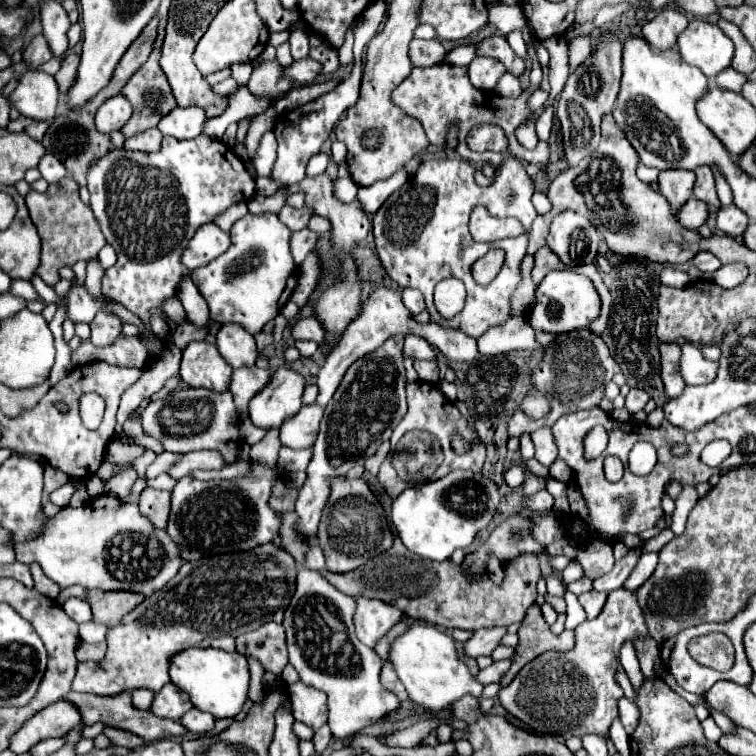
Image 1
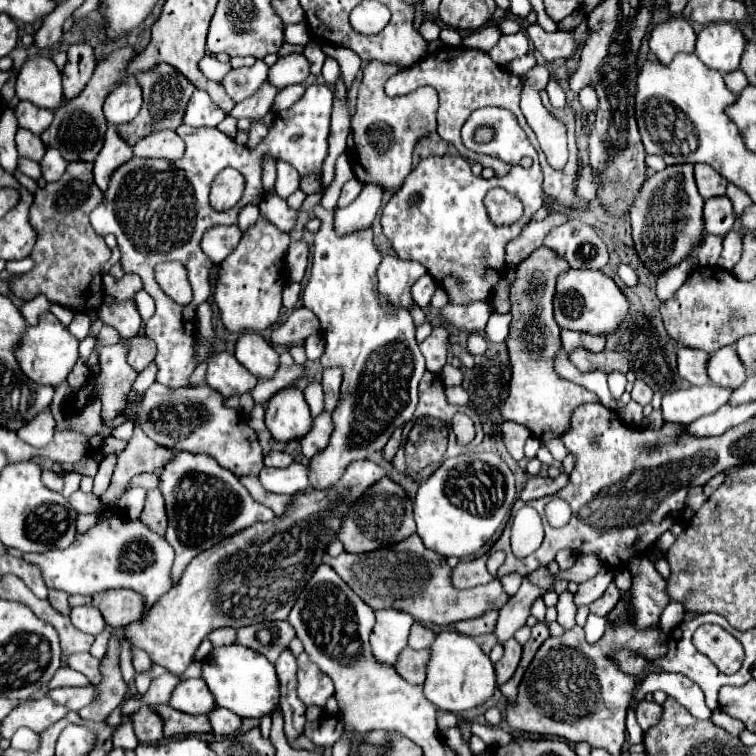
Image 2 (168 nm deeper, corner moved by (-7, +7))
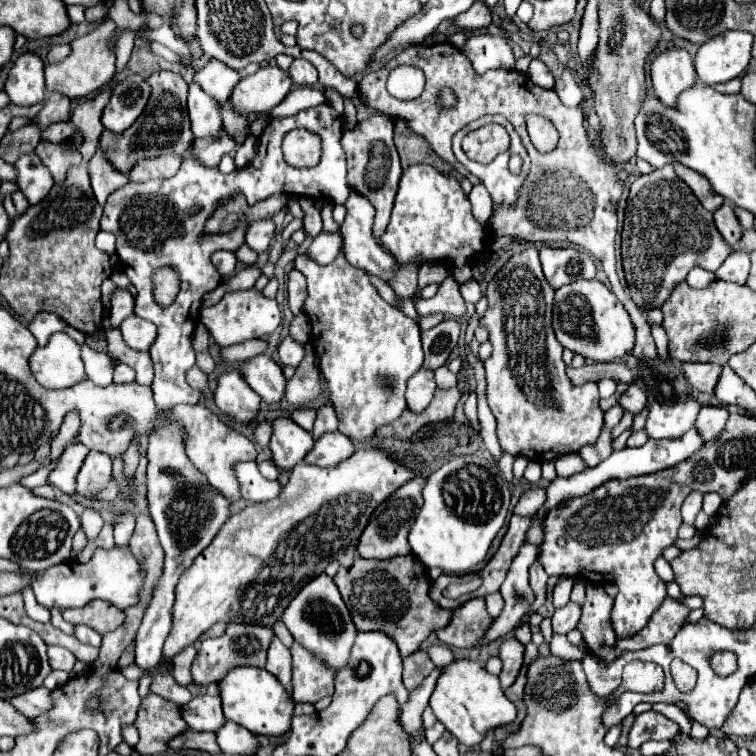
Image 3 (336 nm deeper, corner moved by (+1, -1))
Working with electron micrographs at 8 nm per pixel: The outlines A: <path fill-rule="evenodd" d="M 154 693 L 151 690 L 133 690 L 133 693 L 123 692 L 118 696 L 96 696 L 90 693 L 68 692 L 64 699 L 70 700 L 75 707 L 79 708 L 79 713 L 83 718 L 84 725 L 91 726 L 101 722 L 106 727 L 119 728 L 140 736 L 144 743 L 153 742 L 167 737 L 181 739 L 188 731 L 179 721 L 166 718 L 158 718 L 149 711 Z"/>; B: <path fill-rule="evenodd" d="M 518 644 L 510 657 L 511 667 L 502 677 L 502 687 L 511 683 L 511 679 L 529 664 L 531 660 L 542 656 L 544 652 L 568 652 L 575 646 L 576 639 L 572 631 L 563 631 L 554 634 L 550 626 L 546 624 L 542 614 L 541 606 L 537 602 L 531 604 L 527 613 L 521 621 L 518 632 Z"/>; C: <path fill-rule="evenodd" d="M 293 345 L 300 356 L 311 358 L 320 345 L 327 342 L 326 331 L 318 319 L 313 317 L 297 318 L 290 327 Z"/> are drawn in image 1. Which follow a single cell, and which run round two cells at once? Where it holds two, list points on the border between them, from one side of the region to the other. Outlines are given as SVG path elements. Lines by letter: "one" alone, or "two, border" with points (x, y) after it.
A: two, border (131, 693), (132, 704), (140, 709), (148, 710)
B: one
C: two, border (293, 340), (310, 339), (316, 341), (319, 345)

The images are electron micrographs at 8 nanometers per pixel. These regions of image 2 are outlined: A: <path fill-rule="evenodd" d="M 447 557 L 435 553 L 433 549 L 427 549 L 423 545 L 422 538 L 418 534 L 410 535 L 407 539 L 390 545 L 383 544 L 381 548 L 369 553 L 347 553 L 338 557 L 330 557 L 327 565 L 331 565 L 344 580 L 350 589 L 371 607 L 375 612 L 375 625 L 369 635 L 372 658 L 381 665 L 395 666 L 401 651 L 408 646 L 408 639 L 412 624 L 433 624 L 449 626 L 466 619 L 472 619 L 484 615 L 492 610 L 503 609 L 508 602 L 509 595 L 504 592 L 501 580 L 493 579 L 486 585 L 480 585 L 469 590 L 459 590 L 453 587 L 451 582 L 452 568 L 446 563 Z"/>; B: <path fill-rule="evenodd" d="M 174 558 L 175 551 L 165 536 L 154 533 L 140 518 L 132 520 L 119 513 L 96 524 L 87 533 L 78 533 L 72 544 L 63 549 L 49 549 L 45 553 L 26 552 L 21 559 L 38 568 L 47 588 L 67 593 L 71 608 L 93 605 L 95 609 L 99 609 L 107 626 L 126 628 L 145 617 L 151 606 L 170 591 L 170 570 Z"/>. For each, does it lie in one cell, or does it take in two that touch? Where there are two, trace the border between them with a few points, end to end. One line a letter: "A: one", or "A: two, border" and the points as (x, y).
A: two, border (375, 612), (378, 609), (394, 608), (407, 612), (414, 621)
B: two, border (69, 596), (89, 595), (110, 588), (129, 588), (142, 598), (141, 617)

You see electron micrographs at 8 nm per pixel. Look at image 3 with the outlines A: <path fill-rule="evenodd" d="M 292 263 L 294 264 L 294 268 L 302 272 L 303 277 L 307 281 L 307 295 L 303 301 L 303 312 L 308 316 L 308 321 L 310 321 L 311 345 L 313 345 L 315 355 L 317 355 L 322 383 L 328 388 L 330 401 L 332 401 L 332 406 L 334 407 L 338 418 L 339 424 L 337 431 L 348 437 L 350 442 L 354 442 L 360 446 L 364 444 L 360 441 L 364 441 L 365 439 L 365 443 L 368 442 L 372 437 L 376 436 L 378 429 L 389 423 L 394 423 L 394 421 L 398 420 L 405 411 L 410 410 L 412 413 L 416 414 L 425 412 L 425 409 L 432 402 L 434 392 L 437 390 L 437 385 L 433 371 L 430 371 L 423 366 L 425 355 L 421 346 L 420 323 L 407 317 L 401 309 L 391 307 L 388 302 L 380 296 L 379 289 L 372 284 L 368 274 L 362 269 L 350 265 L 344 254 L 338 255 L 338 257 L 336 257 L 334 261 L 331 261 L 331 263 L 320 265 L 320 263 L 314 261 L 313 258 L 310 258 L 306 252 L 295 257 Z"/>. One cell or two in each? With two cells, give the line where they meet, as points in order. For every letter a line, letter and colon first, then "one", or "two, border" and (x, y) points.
A: two, border (423, 366), (407, 381), (404, 395), (408, 409)

